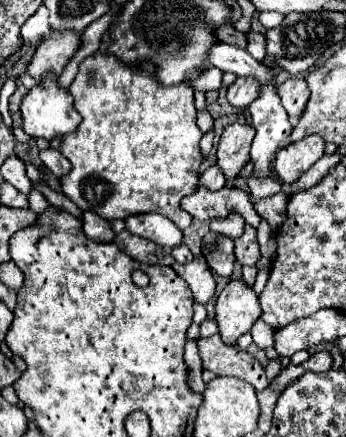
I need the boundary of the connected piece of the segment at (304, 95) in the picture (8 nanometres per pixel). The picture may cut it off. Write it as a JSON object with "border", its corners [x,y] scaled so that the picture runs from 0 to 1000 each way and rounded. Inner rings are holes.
{"border":[[[832,178],[821,192],[803,197],[803,211],[815,224],[815,243],[827,247],[838,275],[861,275],[884,247],[890,220],[896,220],[884,183],[879,178]]]}

